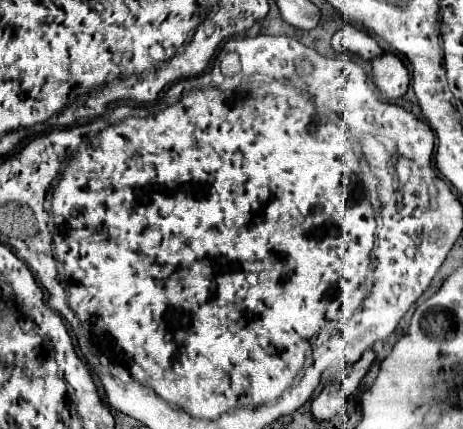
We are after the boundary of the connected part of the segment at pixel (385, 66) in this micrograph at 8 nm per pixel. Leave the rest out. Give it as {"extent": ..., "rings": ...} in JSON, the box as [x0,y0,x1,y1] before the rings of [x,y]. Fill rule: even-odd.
{"extent":[371,52,409,100],"rings":[[[395,52],[371,60],[371,76],[385,100],[399,100],[409,88],[409,70]]]}

